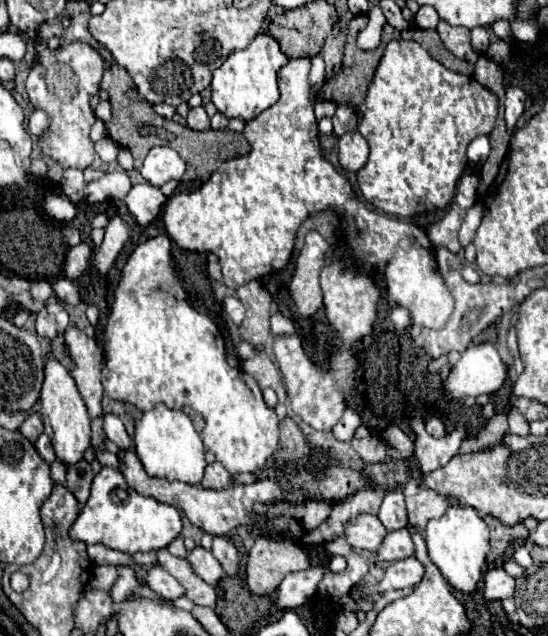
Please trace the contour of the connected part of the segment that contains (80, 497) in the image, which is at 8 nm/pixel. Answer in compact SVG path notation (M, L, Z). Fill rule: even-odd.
M81 461L73 467L69 467L65 487L75 495L75 499L79 501L79 507L83 507L87 497L89 497L91 481L93 481L93 471L91 471L91 465L87 461Z

